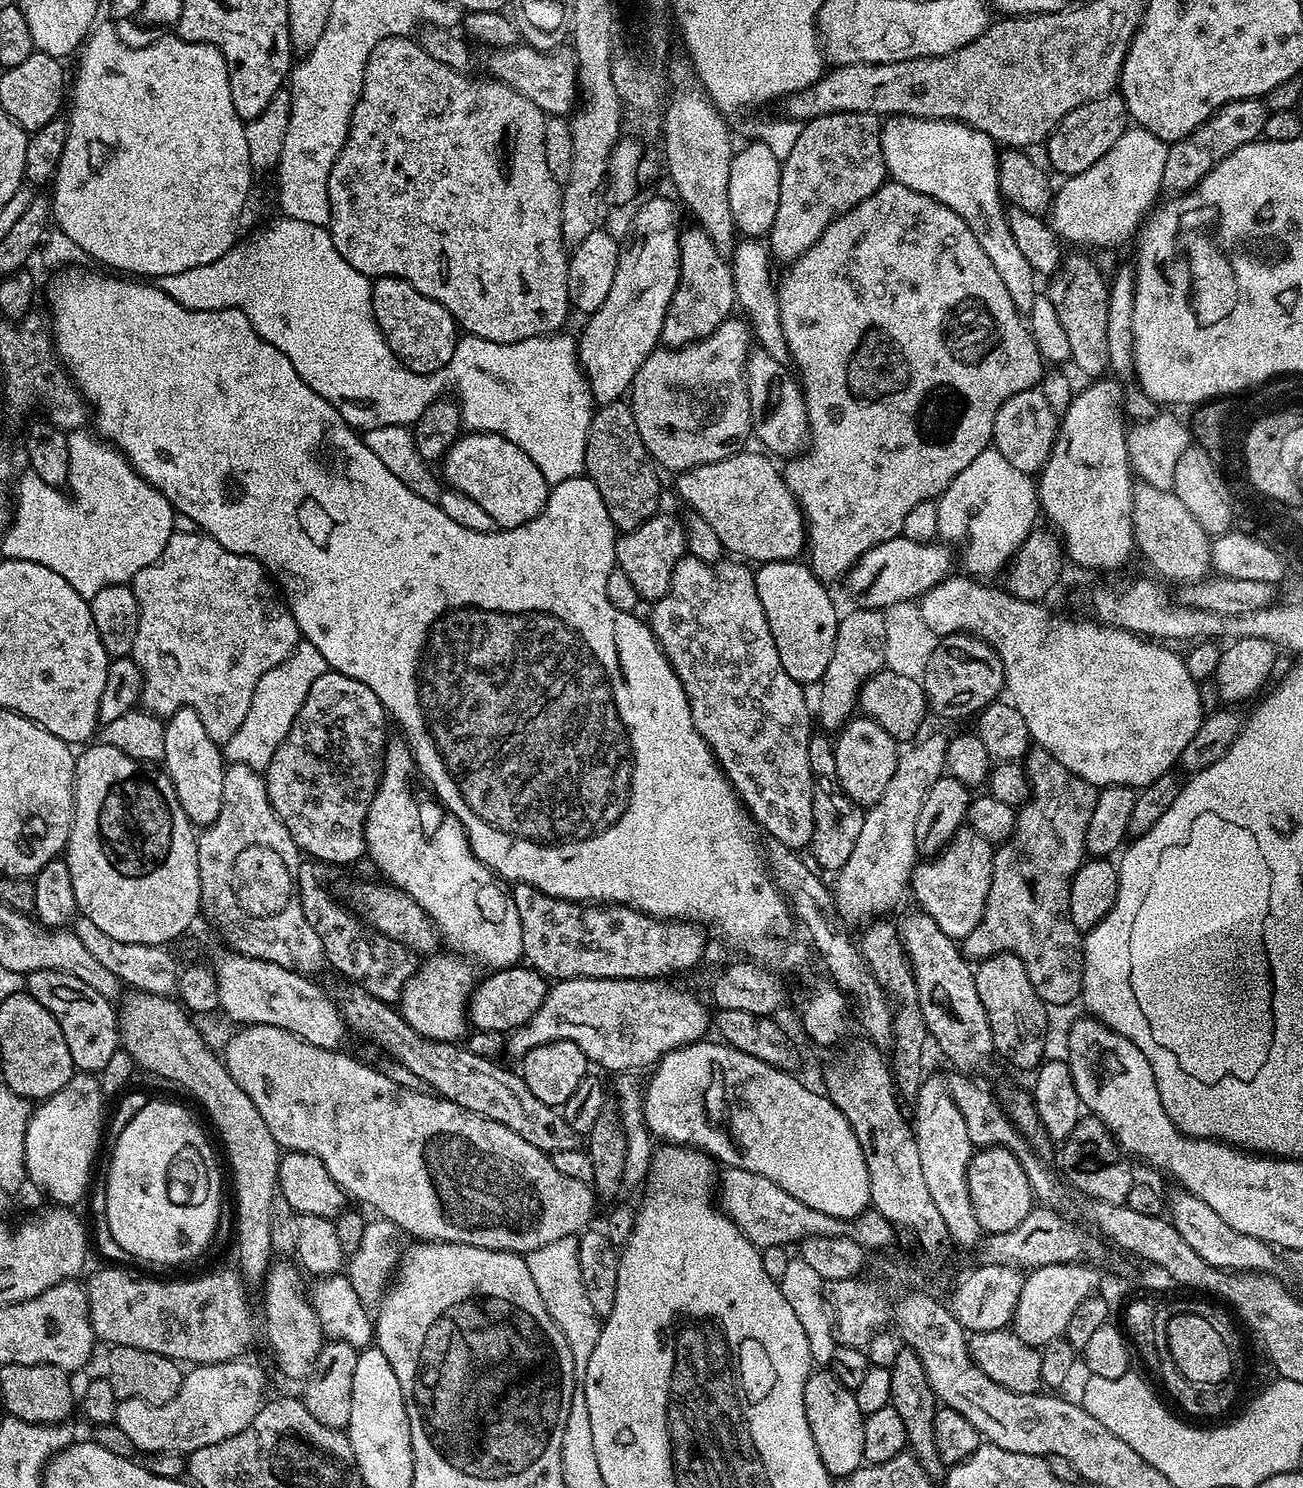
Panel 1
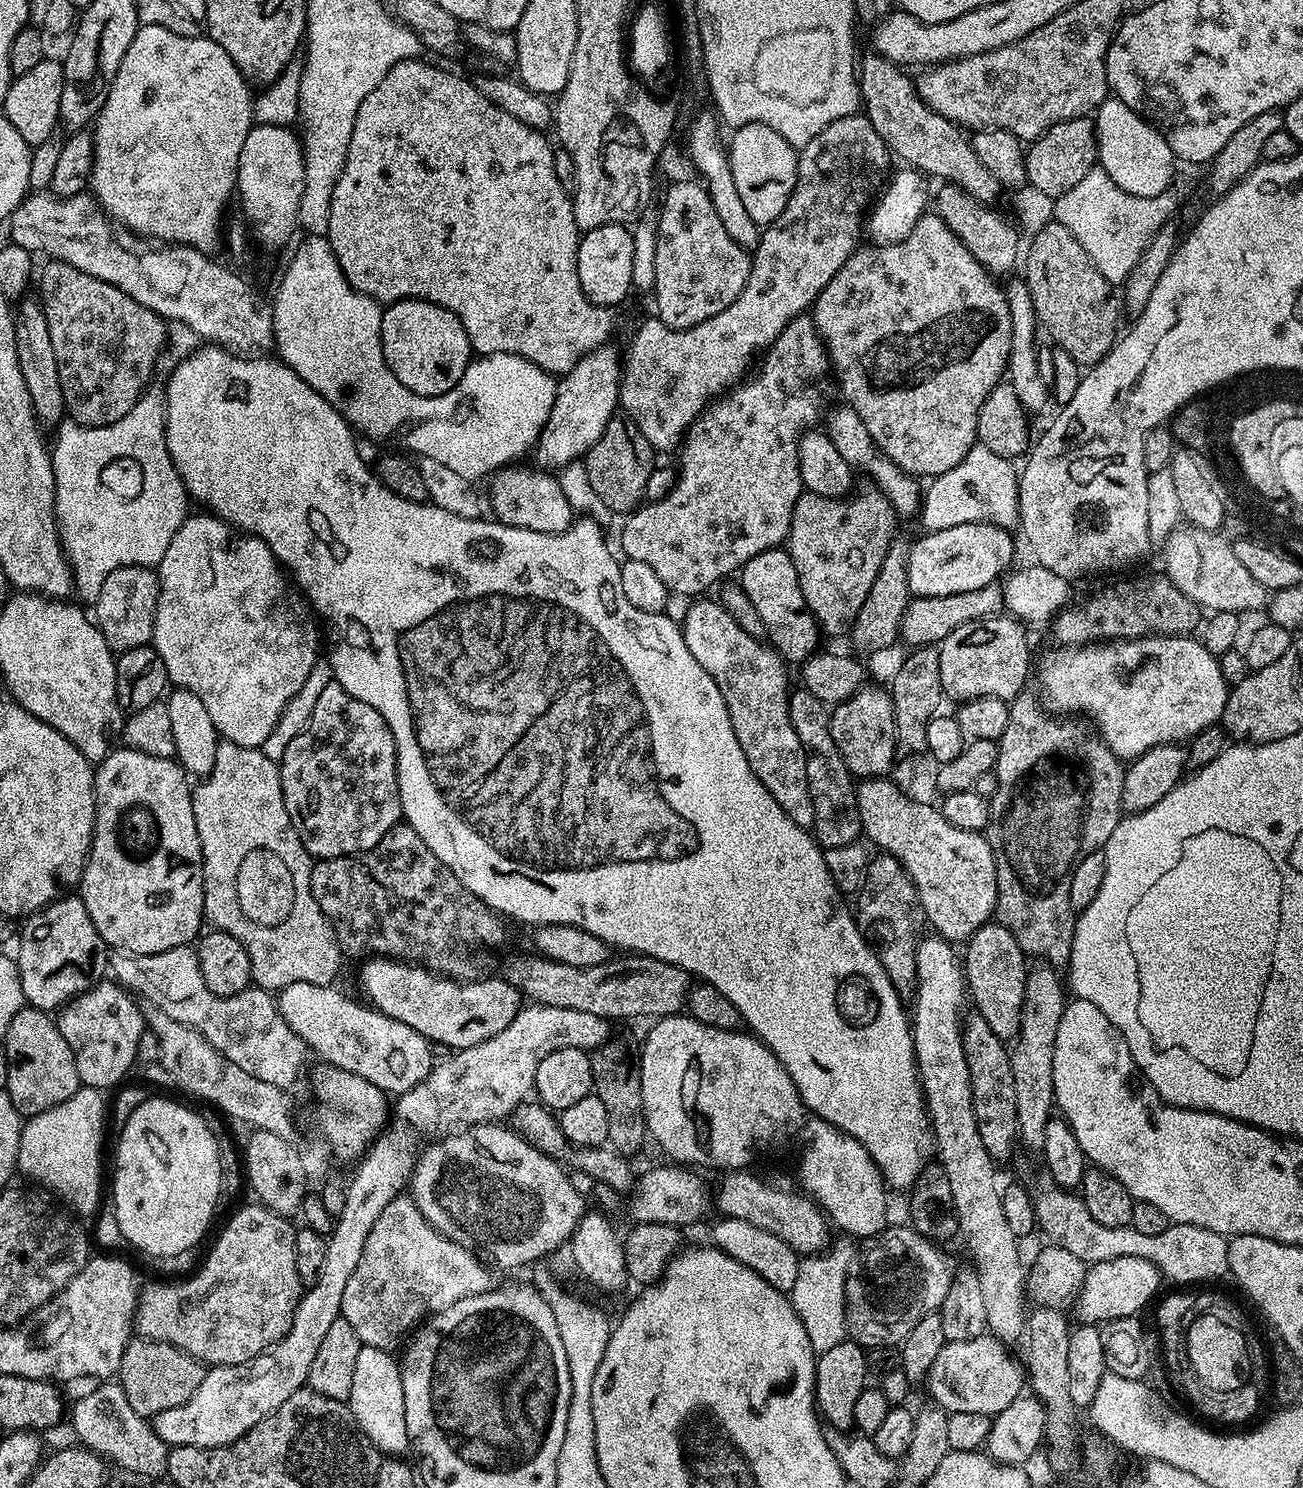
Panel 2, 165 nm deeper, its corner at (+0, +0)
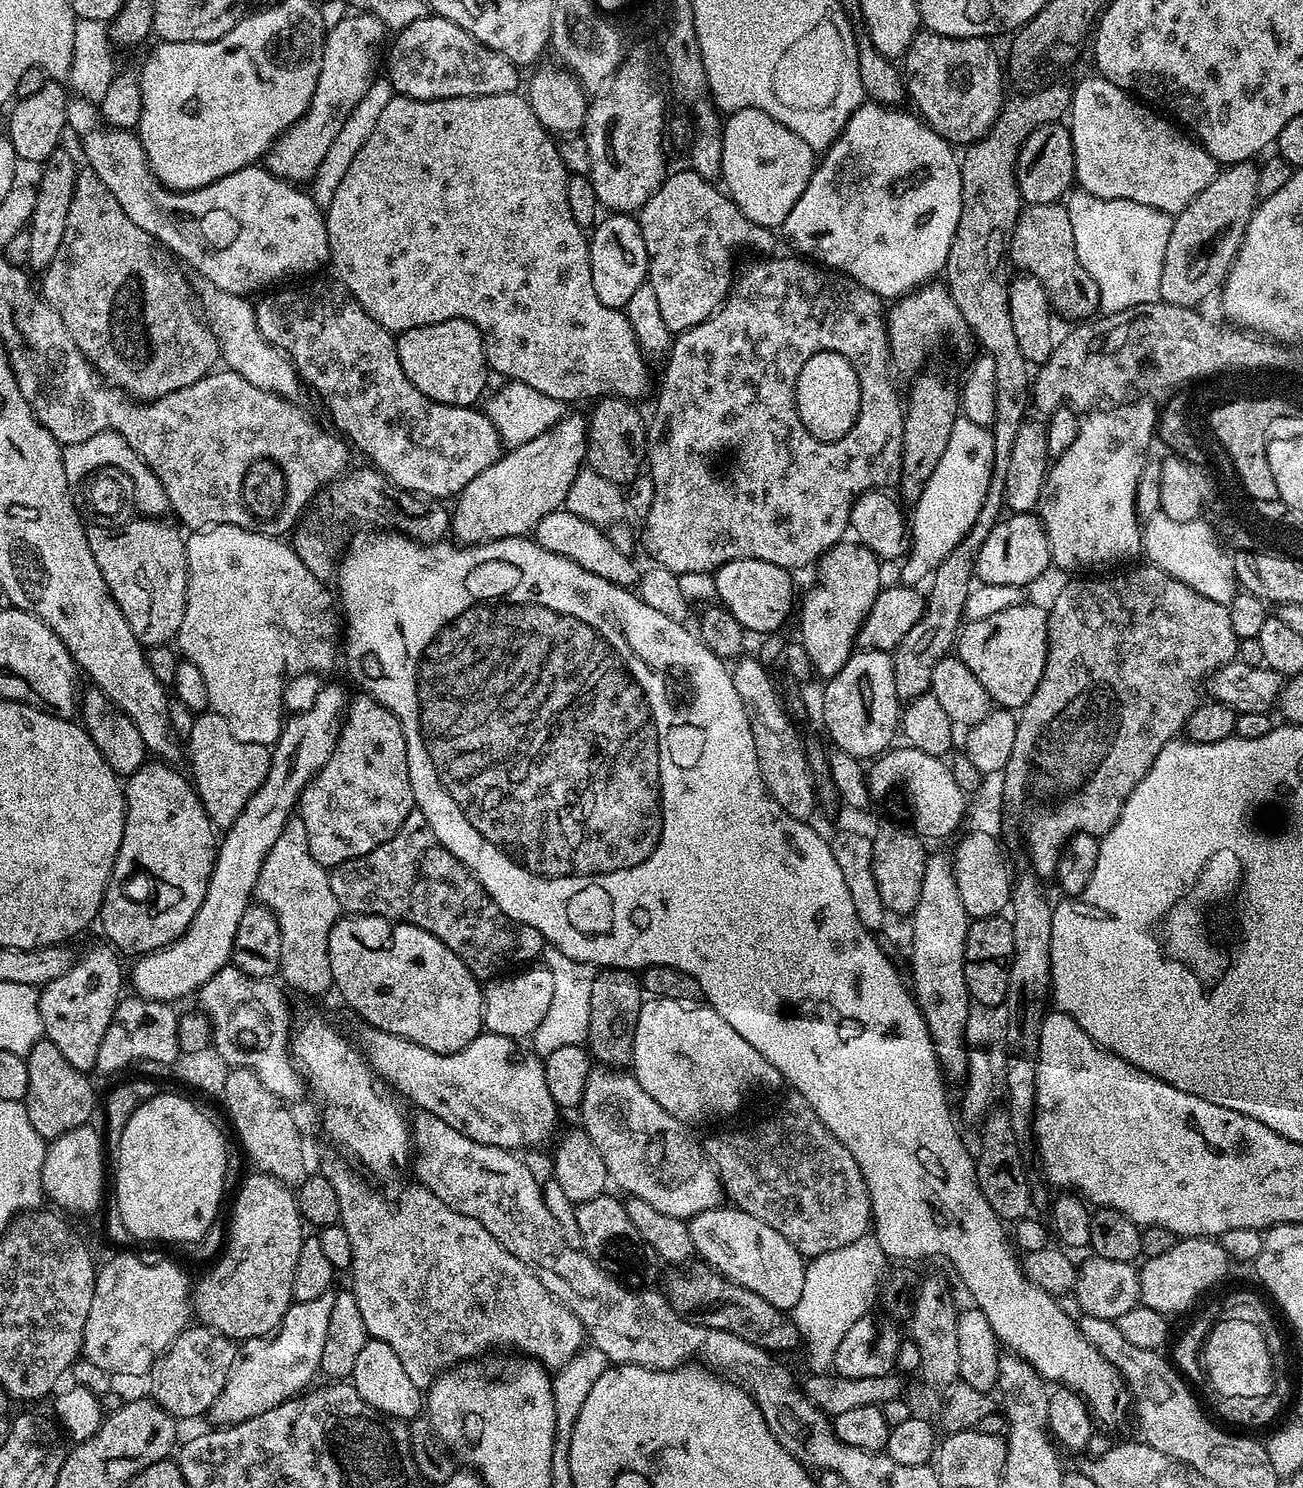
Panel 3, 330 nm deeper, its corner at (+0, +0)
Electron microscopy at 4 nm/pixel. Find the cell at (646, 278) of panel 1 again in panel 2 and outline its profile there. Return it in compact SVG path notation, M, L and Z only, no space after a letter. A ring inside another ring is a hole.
M601 346L587 352L569 372L559 377L553 408L534 447L535 463L541 469L563 470L568 464L577 463L588 455L617 411L621 379L622 356L612 346Z

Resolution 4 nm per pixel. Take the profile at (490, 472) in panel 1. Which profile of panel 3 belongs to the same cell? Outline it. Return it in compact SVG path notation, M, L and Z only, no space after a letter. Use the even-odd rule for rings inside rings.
M564 506L557 508L555 512L546 514L536 524L534 539L538 546L559 556L570 558L575 564L582 566L582 570L586 570L590 574L598 574L600 578L614 582L619 588L631 589L640 579L641 569L636 568L635 559L618 550L603 527L580 518L578 514L568 512Z

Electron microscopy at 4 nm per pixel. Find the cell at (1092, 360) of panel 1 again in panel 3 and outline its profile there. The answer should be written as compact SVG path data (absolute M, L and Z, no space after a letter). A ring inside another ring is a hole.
M1063 203L1021 207L1008 250L1011 263L1016 263L1021 273L1032 276L1045 288L1051 309L1057 317L1065 316L1071 322L1083 322L1097 315L1100 306L1098 282L1094 282L1094 278L1086 274L1086 266L1078 262L1070 214Z

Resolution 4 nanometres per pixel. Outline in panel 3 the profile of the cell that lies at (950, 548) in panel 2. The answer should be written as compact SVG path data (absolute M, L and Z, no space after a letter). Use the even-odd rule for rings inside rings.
M1017 512L1001 519L976 555L975 575L979 583L1024 588L1032 584L1052 564L1044 521L1032 512Z

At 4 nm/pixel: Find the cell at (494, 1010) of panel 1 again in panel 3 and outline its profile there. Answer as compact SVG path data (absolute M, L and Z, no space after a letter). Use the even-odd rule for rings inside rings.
M344 914L330 930L328 949L330 950L330 970L335 991L340 991L341 998L364 1019L365 1025L378 1030L386 1030L398 1038L404 1038L426 1050L434 1050L438 1054L450 1054L462 1050L466 1046L470 1046L470 1042L474 1042L476 1036L481 1035L484 1028L484 994L481 981L477 980L475 974L466 967L462 958L458 958L458 954L454 954L454 950L450 950L438 938L434 938L434 934L413 924L402 924L399 920L387 920L381 916Z

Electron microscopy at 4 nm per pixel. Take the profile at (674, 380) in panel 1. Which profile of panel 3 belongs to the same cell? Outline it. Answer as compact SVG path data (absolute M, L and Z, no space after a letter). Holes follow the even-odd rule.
M512 92L490 97L450 97L430 101L395 95L382 110L373 133L358 150L354 162L350 162L346 178L342 178L338 190L334 190L334 198L326 209L324 221L330 268L336 271L333 272L335 279L342 281L346 290L354 294L366 314L370 314L374 322L390 333L399 334L414 326L426 326L443 320L469 320L478 326L482 334L489 369L502 373L509 381L529 384L534 390L563 402L591 401L605 396L639 401L639 396L648 392L646 356L627 315L621 309L602 306L602 302L598 302L598 294L594 294L594 282L590 278L589 237L585 229L574 222L574 214L570 214L570 202L566 198L569 175L560 157L557 141L538 122L523 95Z

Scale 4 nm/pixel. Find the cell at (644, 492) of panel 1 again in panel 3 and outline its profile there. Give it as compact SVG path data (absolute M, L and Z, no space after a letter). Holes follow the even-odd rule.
M618 396L597 399L592 406L592 412L587 413L587 467L616 485L627 486L641 475L646 464L648 433L645 417L640 417L637 405L633 401L621 400Z

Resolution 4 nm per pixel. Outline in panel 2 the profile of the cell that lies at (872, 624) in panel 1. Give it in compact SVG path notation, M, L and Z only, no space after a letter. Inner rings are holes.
M893 539L888 547L886 558L878 570L878 578L874 578L874 586L870 586L870 594L866 602L862 602L862 610L858 610L856 621L850 629L850 644L856 647L857 653L869 654L882 650L891 644L897 643L900 634L900 623L908 609L910 593L908 591L908 555L912 553L912 544L909 541Z

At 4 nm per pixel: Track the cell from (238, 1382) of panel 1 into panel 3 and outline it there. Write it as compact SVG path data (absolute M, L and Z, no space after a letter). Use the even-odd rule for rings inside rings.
M329 1290L310 1302L293 1302L275 1332L250 1338L239 1345L226 1386L212 1404L213 1425L240 1424L251 1416L266 1414L266 1410L274 1410L274 1406L293 1399L313 1383L311 1380L320 1372L326 1326L330 1326L330 1309L334 1307L335 1297L336 1292Z

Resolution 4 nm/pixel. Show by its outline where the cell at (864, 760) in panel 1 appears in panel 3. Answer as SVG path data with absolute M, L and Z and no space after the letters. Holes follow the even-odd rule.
M869 648L853 651L846 666L842 666L842 670L825 684L828 685L824 688L824 728L835 747L862 762L871 761L893 747L895 740L892 739L898 736L900 726L902 702L898 698L898 690L894 690L894 662L889 653Z

